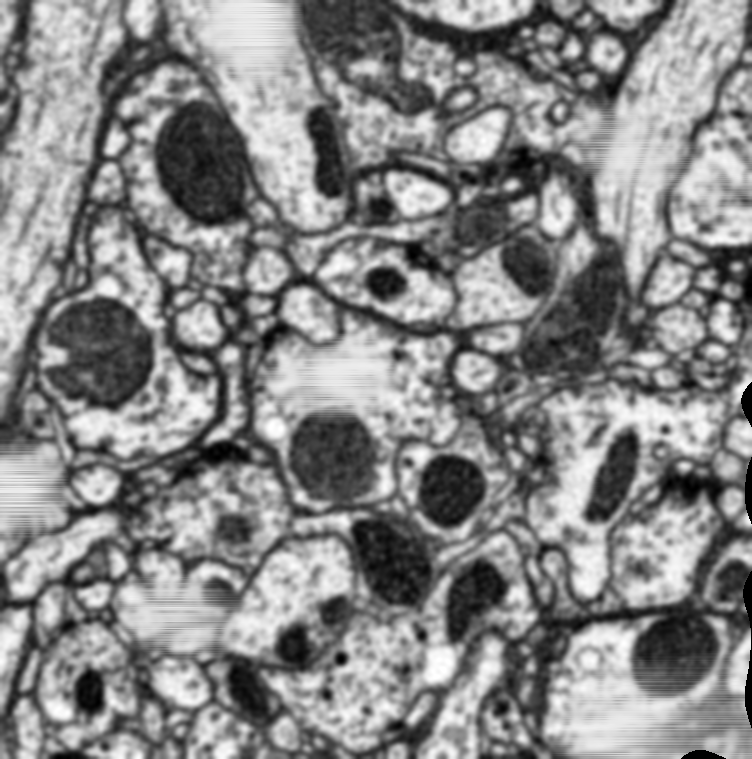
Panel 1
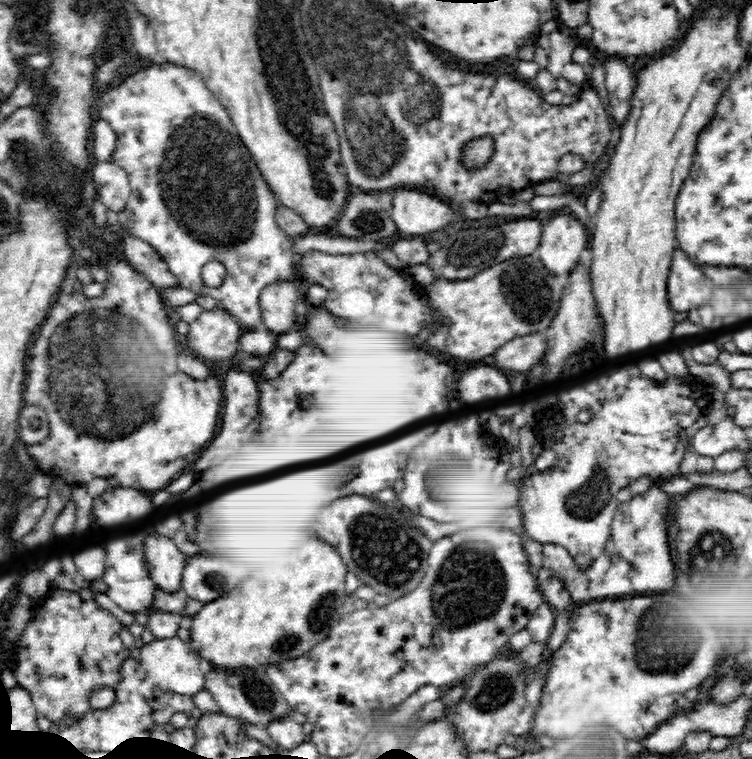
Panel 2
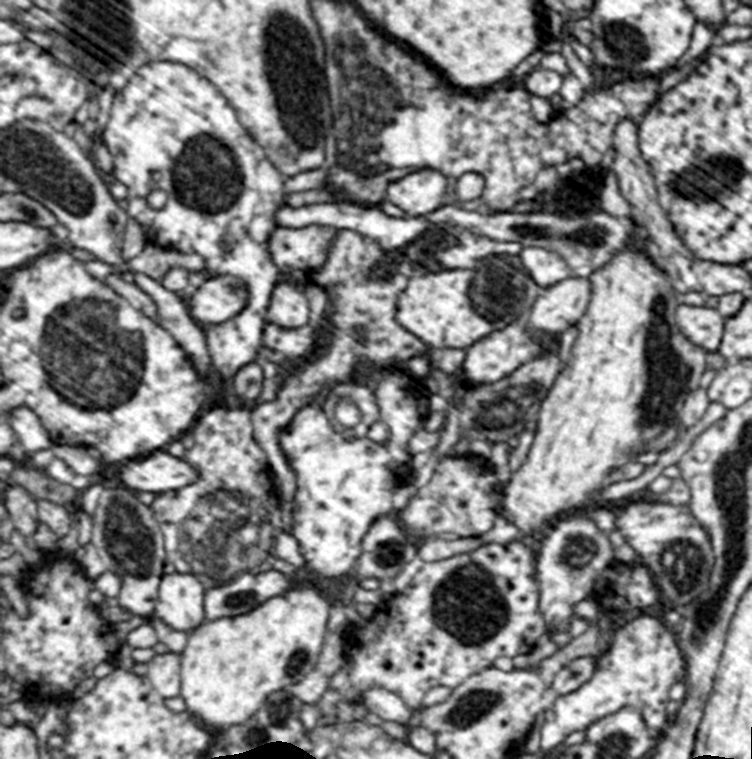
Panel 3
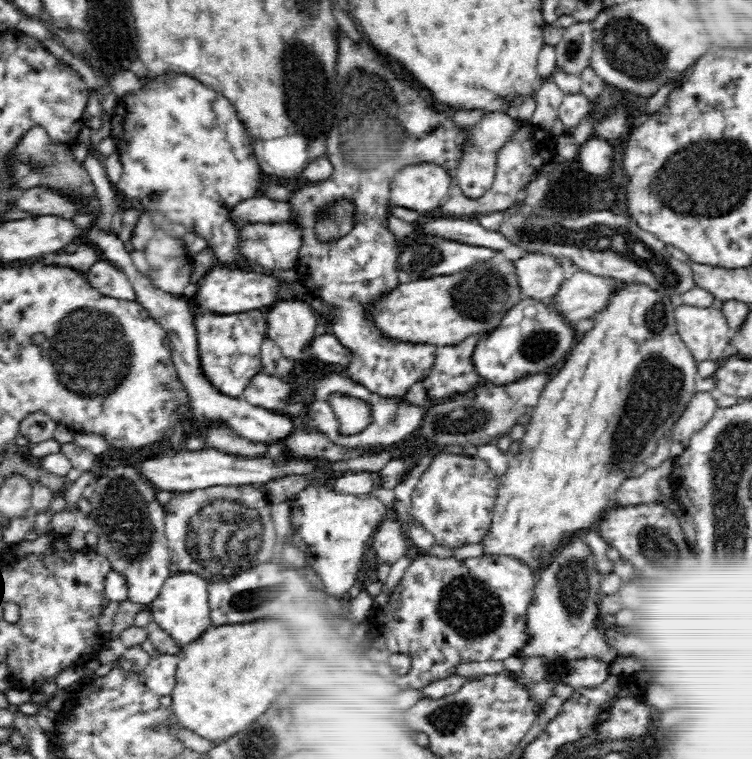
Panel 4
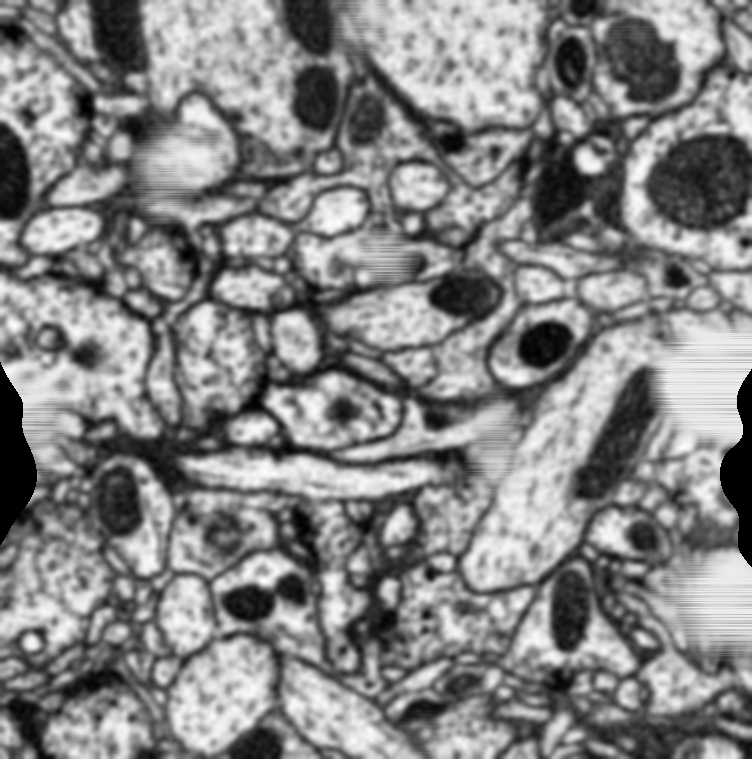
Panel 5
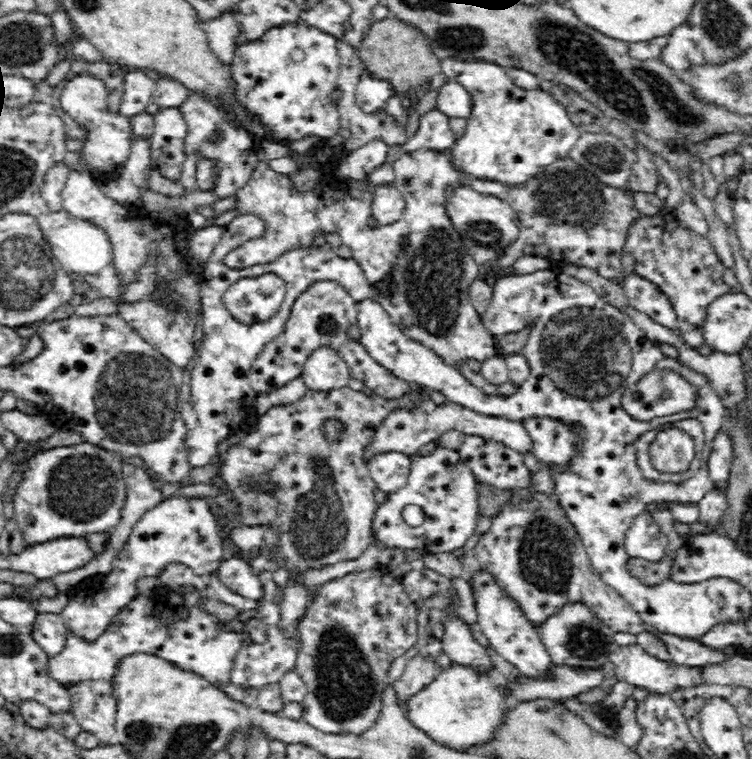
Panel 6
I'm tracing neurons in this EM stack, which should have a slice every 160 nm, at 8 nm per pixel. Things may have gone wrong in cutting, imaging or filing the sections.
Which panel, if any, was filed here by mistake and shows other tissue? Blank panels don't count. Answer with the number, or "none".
6

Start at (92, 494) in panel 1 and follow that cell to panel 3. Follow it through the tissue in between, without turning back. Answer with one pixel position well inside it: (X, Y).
(162, 474)

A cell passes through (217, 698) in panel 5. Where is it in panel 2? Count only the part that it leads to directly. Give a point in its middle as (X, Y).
(292, 601)

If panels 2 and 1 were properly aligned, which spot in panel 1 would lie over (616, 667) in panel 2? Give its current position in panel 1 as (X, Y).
(620, 679)

